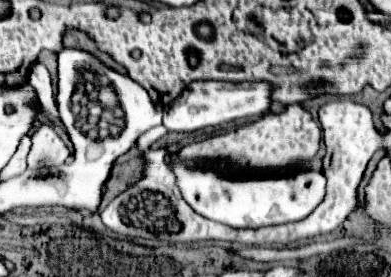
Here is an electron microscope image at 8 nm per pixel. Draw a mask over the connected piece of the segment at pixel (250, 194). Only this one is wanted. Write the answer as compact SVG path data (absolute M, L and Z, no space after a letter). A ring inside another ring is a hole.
M171 157L171 173L185 201L195 213L225 223L229 227L265 227L305 219L325 197L325 175L321 171L295 171L291 175L267 175L249 179L225 179L209 167L189 167L185 161Z

